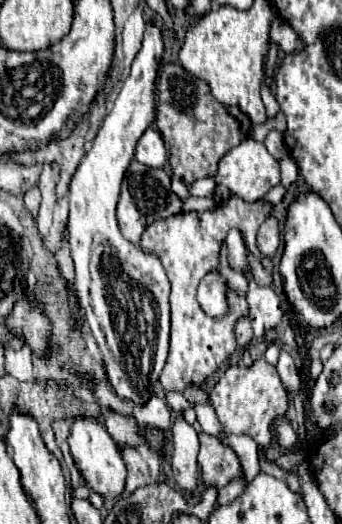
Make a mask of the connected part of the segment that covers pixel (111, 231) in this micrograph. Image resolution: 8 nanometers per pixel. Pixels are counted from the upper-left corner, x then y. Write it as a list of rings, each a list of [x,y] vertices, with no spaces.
[[[146,22],[144,42],[136,54],[130,74],[120,94],[100,126],[94,148],[82,158],[70,182],[70,218],[68,242],[76,268],[74,288],[80,308],[94,332],[102,358],[106,362],[108,380],[120,398],[146,402],[154,394],[154,380],[164,368],[170,346],[170,282],[156,254],[150,254],[126,238],[116,222],[116,204],[126,168],[134,158],[138,138],[156,118],[154,86],[164,54],[160,28]]]

